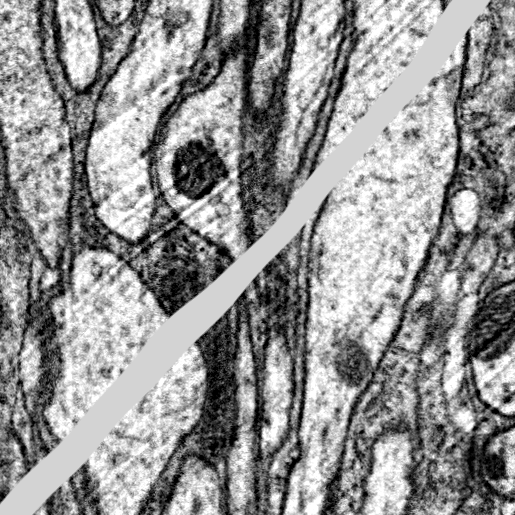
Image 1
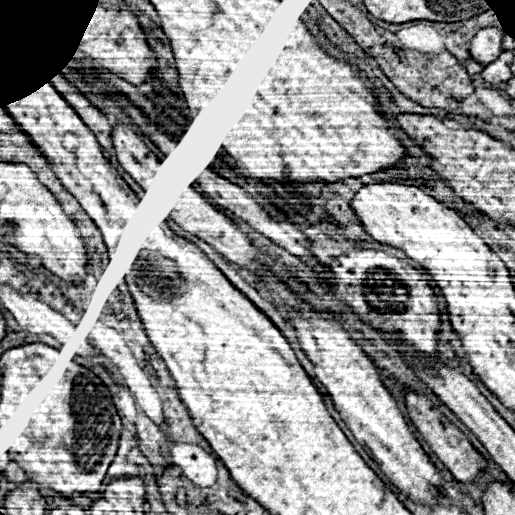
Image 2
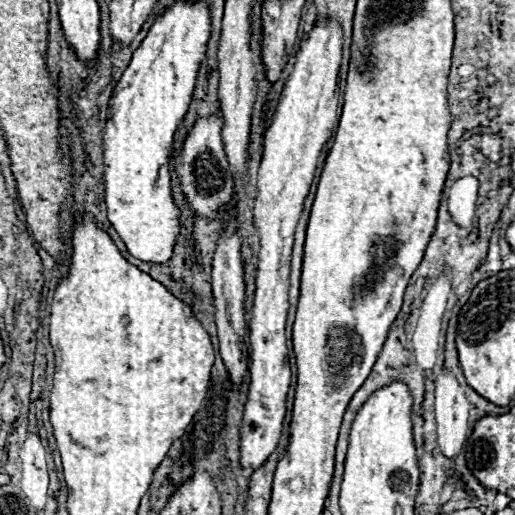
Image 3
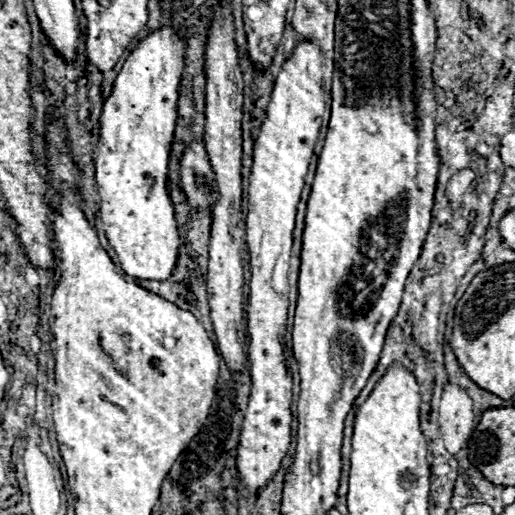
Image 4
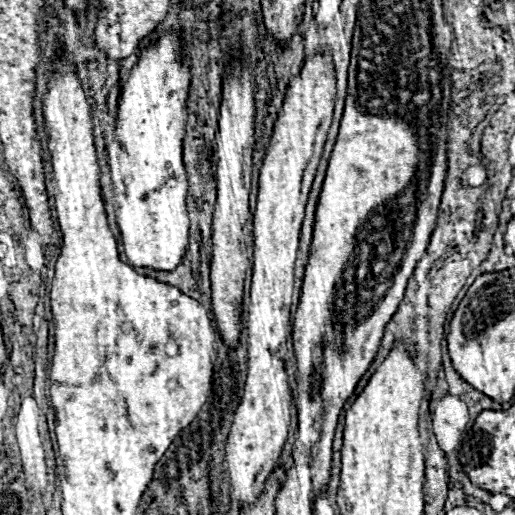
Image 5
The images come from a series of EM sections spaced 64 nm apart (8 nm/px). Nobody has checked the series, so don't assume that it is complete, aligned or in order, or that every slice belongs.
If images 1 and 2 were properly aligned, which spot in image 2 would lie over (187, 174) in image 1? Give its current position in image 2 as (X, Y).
(387, 280)

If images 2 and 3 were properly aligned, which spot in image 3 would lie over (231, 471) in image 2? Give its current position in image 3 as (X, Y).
(442, 172)

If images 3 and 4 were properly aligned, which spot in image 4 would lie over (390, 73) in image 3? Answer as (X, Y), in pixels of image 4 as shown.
(375, 74)

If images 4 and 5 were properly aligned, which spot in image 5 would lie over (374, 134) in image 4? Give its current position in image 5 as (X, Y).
(385, 133)

